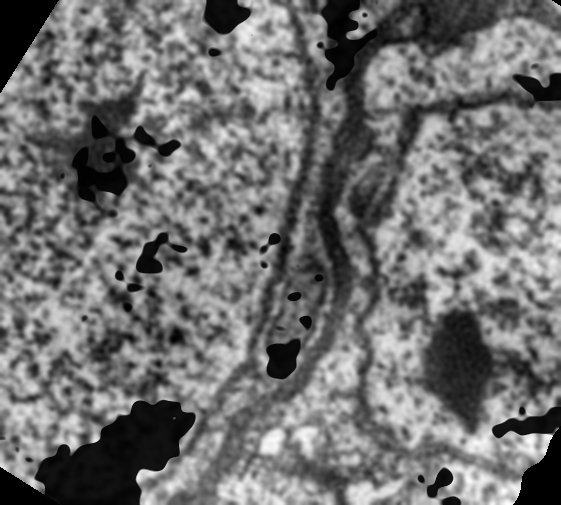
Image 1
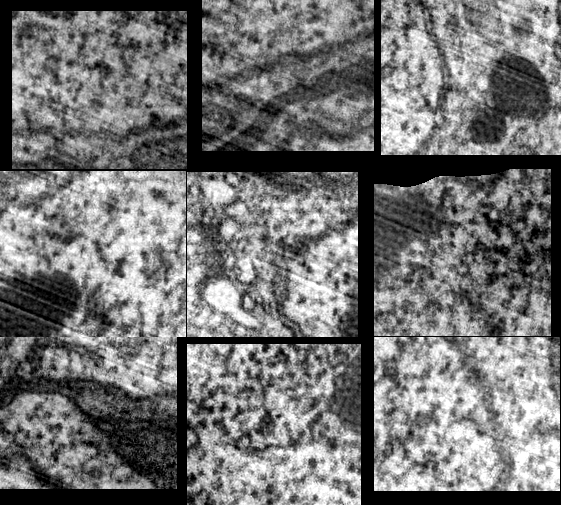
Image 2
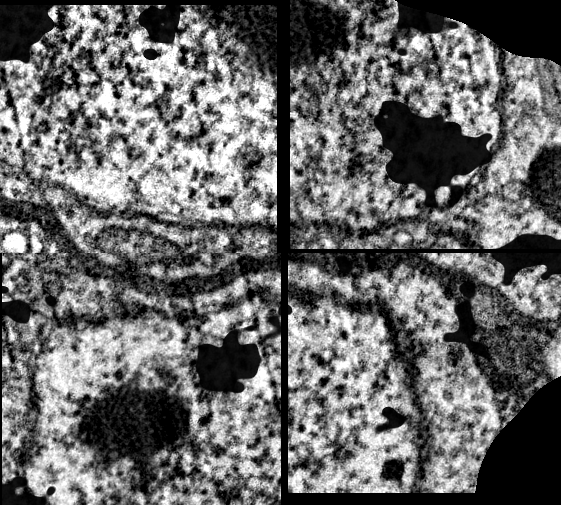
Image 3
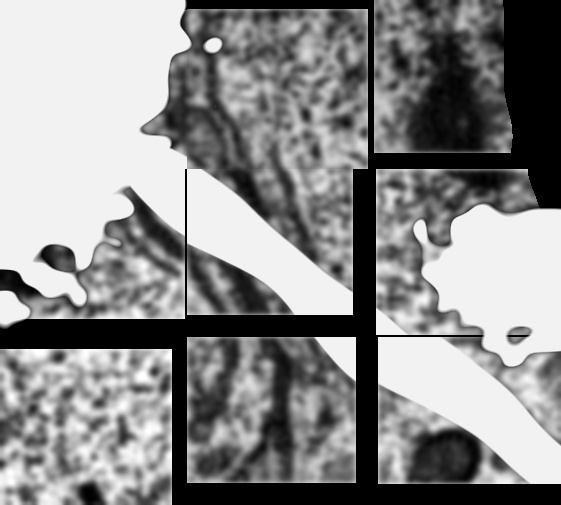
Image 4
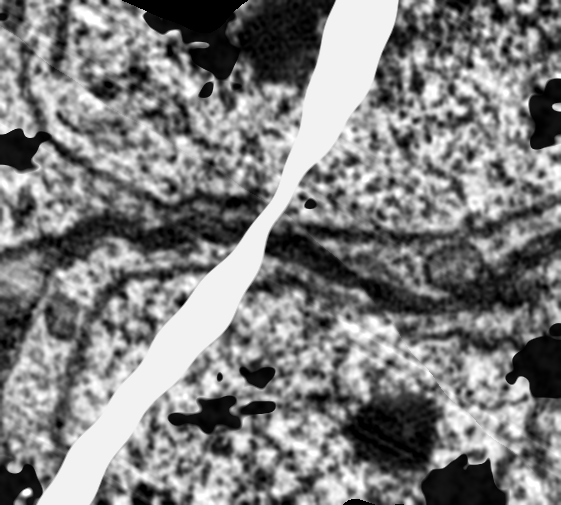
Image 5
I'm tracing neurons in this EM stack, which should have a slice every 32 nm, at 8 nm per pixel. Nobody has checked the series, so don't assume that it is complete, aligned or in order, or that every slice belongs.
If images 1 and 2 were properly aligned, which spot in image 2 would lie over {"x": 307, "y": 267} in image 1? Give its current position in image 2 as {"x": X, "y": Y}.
{"x": 232, "y": 111}

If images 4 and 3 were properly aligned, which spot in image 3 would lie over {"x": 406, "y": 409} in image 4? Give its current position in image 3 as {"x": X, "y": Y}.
{"x": 491, "y": 185}

